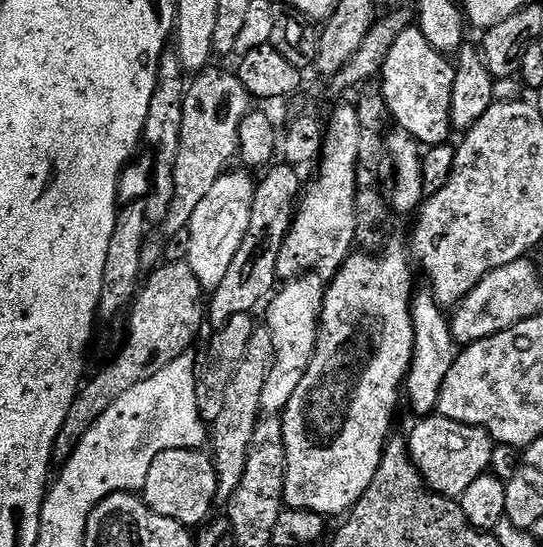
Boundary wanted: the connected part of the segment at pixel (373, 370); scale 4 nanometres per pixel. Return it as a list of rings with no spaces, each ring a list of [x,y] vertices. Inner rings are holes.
[[[351,253],[324,291],[317,347],[311,356],[311,364],[303,380],[299,380],[299,388],[295,388],[287,412],[280,415],[287,456],[283,502],[288,509],[310,510],[322,516],[348,515],[363,492],[367,492],[367,484],[375,480],[375,472],[379,472],[381,453],[391,437],[389,429],[393,426],[397,397],[400,394],[402,397],[403,383],[409,377],[409,366],[413,363],[411,295],[415,290],[404,256],[384,254]],[[353,318],[363,329],[369,330],[369,359],[366,362],[353,354]]]

